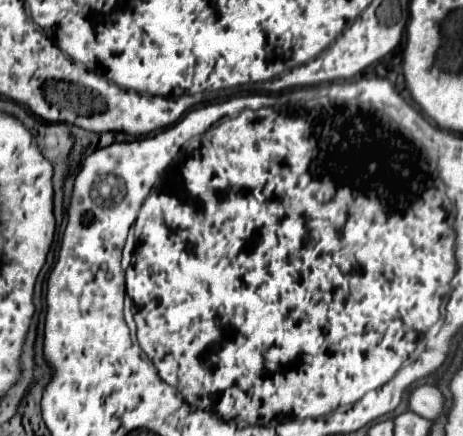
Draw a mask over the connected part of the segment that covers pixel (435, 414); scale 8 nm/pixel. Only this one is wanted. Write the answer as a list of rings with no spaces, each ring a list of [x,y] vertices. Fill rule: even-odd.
[[[429,384],[419,386],[411,392],[409,410],[413,410],[415,414],[427,420],[437,420],[445,412],[445,396],[435,386],[429,386]]]

